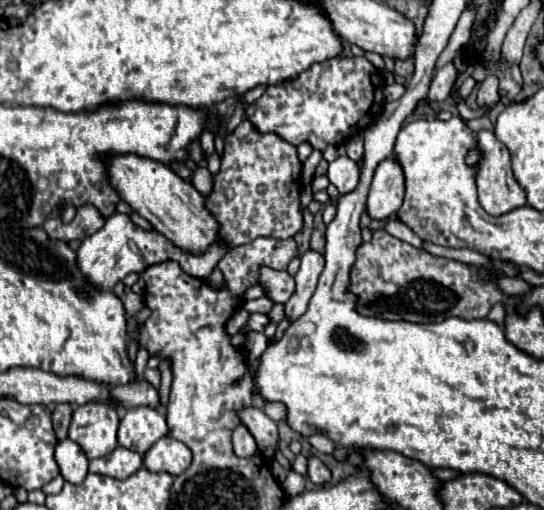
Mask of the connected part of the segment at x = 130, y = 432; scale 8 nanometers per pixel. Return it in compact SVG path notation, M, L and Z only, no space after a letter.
M129 408L121 418L117 440L123 448L145 454L159 438L167 434L169 428L163 412L155 408Z

